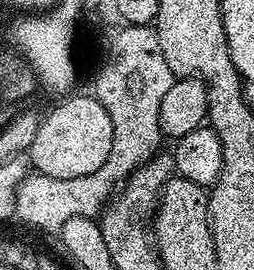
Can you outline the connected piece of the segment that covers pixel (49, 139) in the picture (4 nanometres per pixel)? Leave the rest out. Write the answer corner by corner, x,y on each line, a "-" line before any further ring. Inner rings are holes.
77,93
63,99
47,115
40,119
40,127
34,136
34,144
28,149
27,157
32,158
31,169
38,174
69,180
86,177
102,168
110,156
114,144
114,126
106,108
93,96

